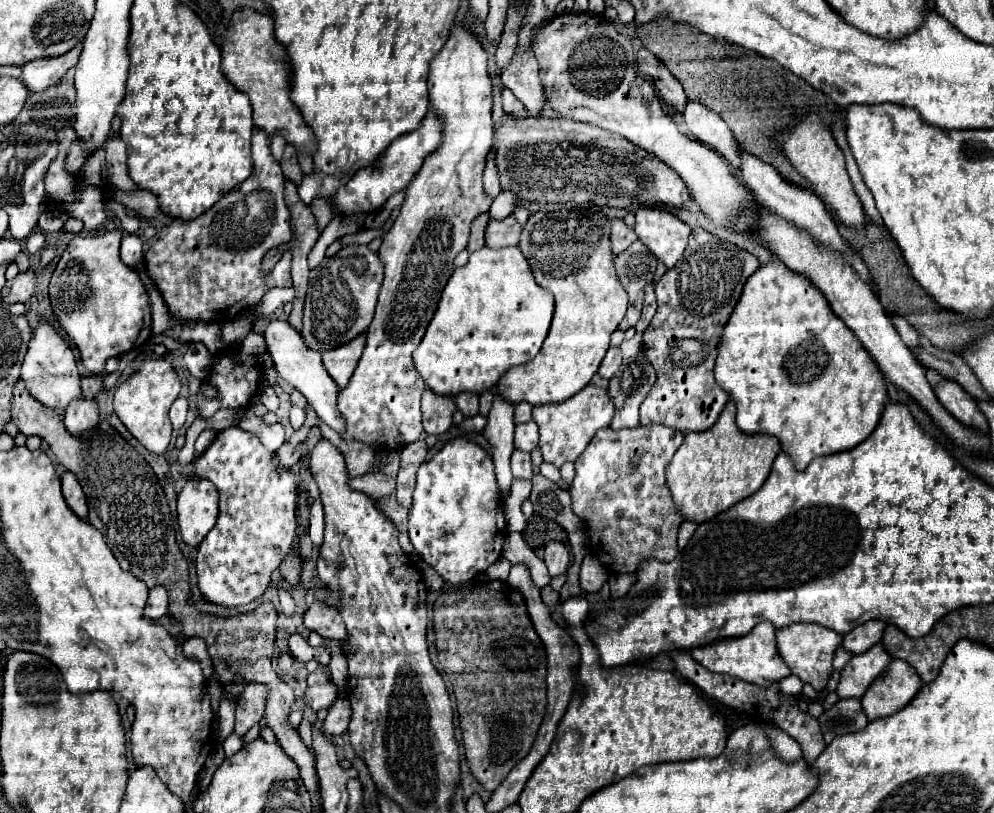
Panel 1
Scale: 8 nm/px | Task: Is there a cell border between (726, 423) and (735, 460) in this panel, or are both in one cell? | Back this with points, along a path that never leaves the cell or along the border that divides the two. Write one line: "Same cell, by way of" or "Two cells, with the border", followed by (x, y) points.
Same cell, by way of (737, 442)

